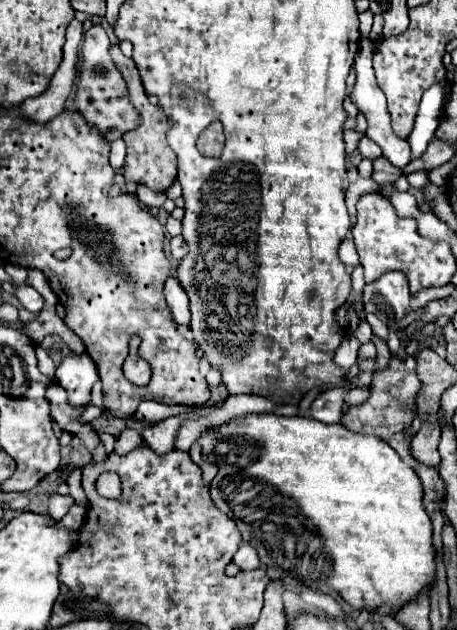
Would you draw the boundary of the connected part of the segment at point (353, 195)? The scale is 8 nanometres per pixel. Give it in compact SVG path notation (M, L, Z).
M352 166L348 170L349 185L346 190L346 208L350 212L350 222L352 226L356 224L356 202L362 194L366 192L376 192L378 184L372 178L362 178L358 174L358 170Z

